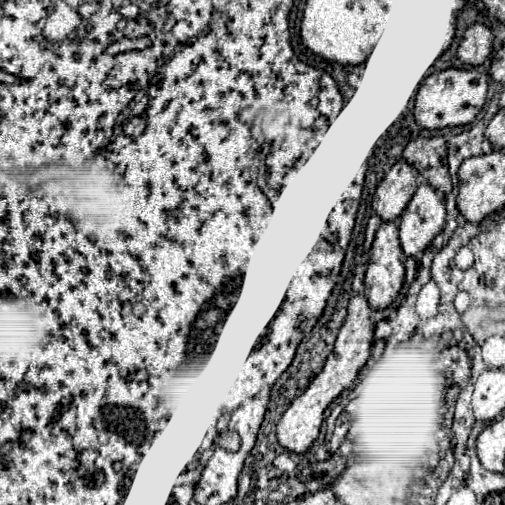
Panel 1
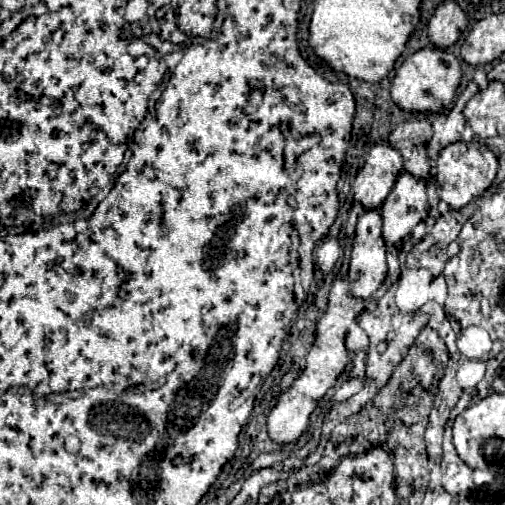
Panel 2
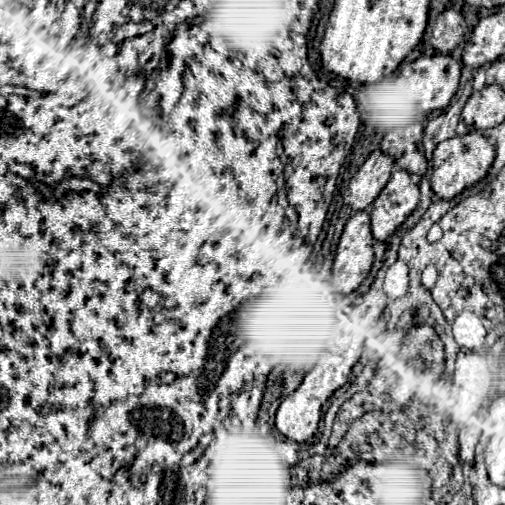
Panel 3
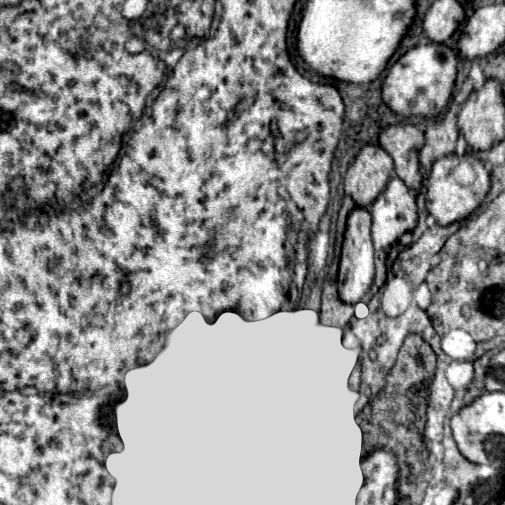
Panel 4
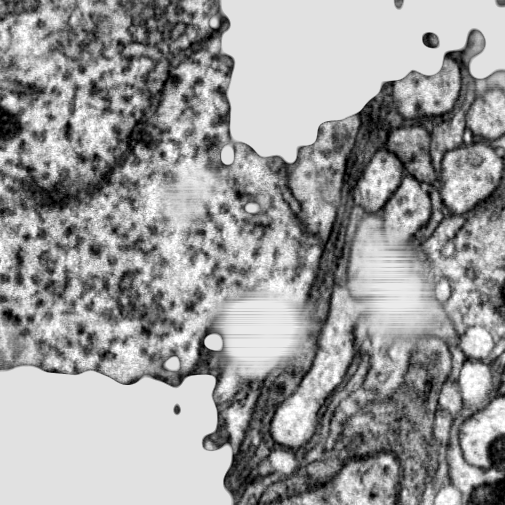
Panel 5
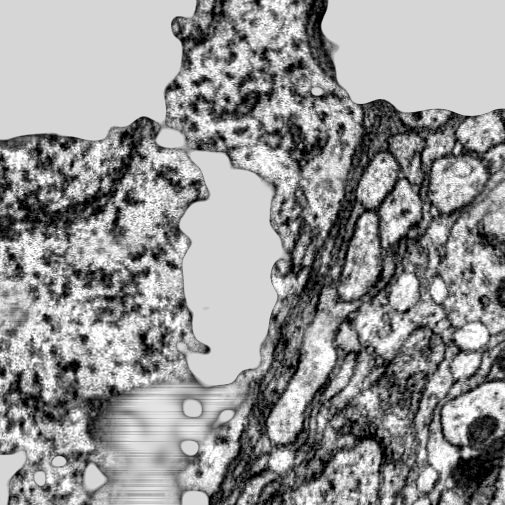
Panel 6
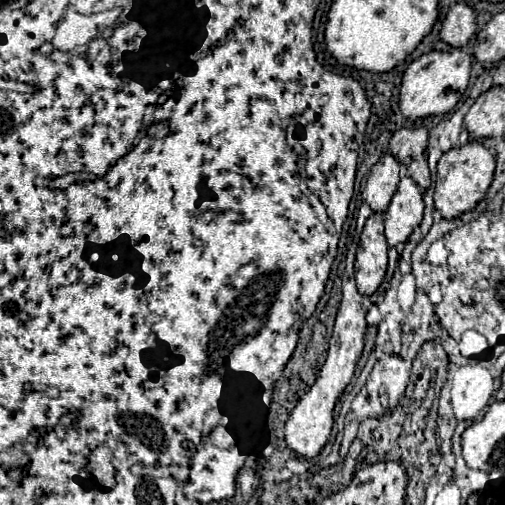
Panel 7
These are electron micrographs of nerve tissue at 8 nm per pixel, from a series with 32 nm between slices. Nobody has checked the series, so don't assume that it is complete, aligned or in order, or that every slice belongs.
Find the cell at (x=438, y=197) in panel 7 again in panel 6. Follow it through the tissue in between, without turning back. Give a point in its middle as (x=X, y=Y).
(x=454, y=180)

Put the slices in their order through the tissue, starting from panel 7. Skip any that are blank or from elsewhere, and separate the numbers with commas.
7, 1, 3, 5, 6, 4, 2

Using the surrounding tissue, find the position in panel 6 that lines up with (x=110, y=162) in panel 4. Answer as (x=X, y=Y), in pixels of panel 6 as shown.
(x=122, y=165)

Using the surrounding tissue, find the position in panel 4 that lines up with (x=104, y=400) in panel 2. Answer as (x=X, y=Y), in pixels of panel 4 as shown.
(x=109, y=400)

